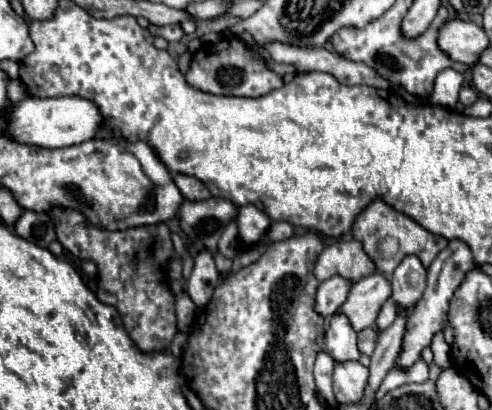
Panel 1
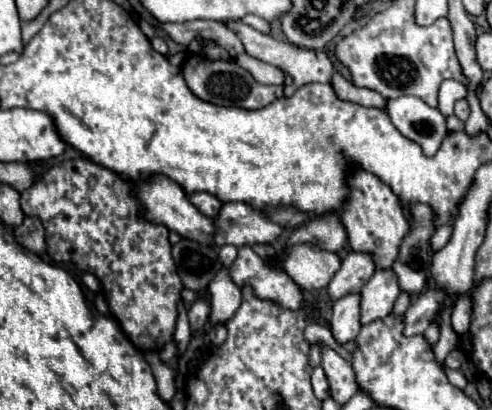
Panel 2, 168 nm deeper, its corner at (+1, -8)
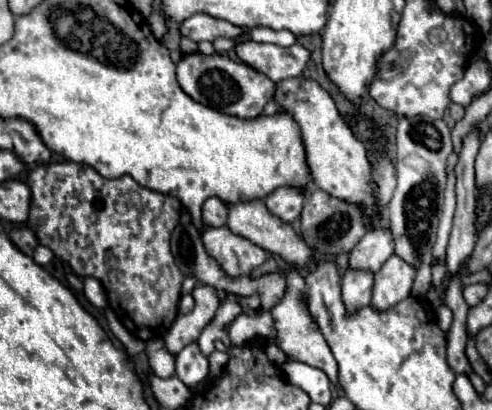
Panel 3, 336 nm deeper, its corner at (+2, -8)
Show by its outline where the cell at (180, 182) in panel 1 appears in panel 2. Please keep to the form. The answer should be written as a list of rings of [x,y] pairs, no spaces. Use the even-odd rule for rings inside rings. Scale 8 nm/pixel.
[[[196,192],[196,194],[190,194],[188,198],[204,216],[210,216],[210,218],[216,218],[222,208],[222,202],[208,192]]]

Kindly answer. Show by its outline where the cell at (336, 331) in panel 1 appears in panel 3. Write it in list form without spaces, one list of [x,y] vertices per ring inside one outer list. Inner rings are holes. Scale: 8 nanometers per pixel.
[[[359,270],[345,272],[341,282],[341,298],[349,316],[371,302],[371,288],[373,288],[373,274]]]

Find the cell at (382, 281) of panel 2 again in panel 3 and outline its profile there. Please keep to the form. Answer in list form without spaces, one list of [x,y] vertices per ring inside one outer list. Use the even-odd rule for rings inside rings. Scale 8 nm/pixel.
[[[391,256],[375,274],[371,308],[377,312],[385,312],[397,302],[405,300],[411,292],[413,278],[413,268],[409,268],[409,264],[405,264],[399,256]]]

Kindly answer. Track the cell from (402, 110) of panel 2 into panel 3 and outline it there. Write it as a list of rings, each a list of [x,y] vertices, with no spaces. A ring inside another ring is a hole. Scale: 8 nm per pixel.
[[[429,116],[401,118],[397,124],[397,188],[389,202],[391,234],[395,242],[395,256],[419,270],[423,264],[431,264],[433,244],[437,236],[437,224],[443,212],[445,190],[445,164],[453,150],[451,130],[443,120]]]

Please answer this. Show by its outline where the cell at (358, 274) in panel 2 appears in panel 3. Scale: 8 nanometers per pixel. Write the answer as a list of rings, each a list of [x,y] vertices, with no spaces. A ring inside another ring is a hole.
[[[367,230],[349,254],[349,270],[365,270],[375,274],[393,254],[393,238],[389,230]]]

